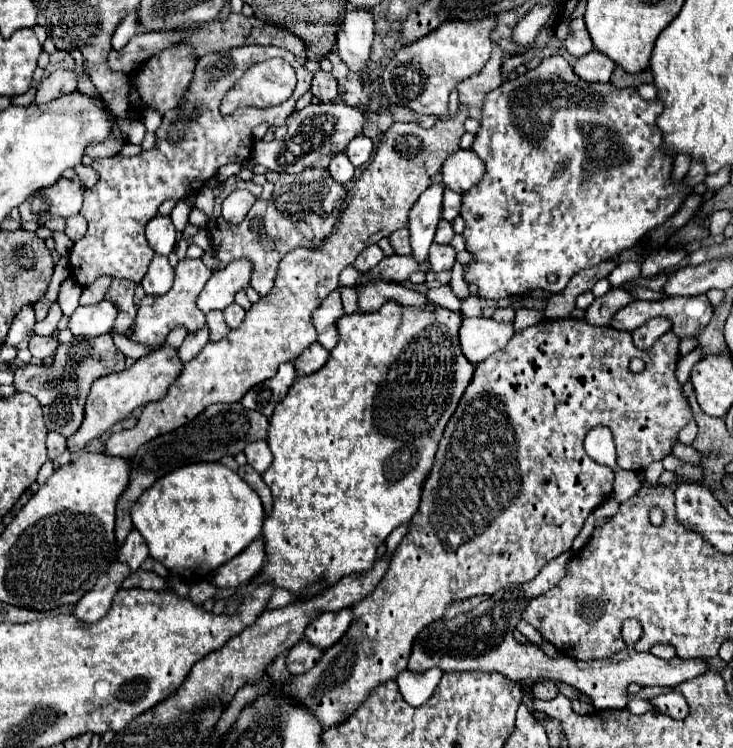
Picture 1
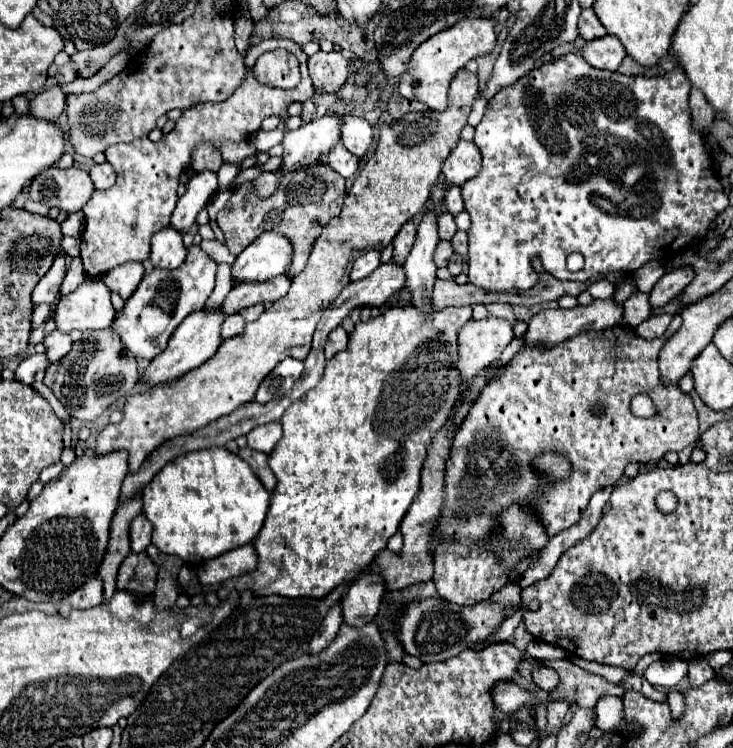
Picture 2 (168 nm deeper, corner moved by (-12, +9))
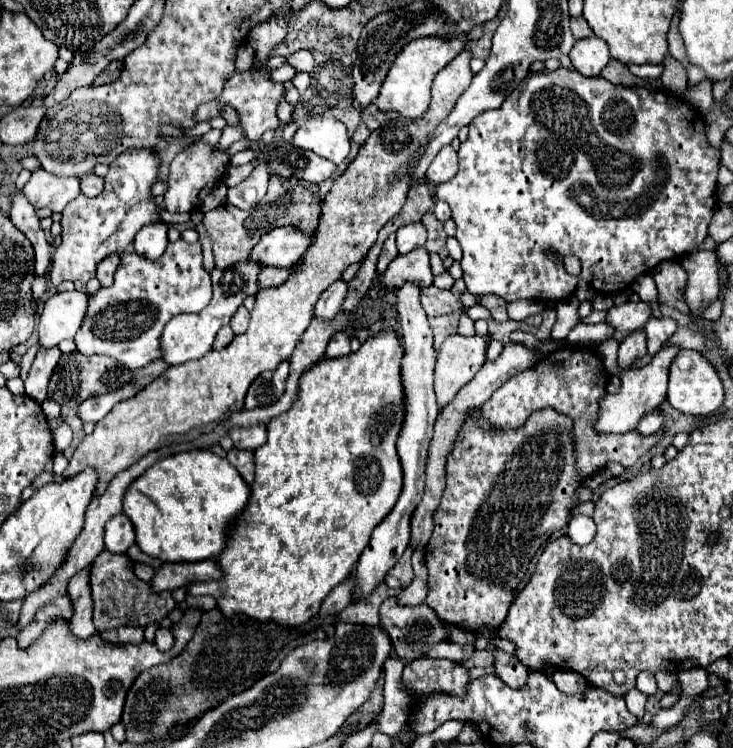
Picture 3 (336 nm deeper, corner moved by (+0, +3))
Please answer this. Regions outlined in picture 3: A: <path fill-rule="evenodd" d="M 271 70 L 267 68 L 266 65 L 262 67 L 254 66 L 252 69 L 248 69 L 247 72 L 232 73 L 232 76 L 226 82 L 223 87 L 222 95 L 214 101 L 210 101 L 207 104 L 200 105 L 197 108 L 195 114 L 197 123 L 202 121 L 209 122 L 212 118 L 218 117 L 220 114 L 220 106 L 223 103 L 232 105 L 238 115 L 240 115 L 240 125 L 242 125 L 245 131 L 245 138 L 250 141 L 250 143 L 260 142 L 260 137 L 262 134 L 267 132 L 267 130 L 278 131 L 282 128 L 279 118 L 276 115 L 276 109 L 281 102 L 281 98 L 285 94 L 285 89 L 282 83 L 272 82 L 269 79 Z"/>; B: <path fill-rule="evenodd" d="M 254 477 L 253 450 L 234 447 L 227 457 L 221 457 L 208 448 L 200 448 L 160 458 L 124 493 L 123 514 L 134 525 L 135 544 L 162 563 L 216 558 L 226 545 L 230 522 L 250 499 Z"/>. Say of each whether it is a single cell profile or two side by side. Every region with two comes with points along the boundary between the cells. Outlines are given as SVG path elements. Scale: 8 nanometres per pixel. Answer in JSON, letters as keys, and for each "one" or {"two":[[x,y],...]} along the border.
{"A":"one","B":{"two":[[227,457],[227,461],[249,486]]}}

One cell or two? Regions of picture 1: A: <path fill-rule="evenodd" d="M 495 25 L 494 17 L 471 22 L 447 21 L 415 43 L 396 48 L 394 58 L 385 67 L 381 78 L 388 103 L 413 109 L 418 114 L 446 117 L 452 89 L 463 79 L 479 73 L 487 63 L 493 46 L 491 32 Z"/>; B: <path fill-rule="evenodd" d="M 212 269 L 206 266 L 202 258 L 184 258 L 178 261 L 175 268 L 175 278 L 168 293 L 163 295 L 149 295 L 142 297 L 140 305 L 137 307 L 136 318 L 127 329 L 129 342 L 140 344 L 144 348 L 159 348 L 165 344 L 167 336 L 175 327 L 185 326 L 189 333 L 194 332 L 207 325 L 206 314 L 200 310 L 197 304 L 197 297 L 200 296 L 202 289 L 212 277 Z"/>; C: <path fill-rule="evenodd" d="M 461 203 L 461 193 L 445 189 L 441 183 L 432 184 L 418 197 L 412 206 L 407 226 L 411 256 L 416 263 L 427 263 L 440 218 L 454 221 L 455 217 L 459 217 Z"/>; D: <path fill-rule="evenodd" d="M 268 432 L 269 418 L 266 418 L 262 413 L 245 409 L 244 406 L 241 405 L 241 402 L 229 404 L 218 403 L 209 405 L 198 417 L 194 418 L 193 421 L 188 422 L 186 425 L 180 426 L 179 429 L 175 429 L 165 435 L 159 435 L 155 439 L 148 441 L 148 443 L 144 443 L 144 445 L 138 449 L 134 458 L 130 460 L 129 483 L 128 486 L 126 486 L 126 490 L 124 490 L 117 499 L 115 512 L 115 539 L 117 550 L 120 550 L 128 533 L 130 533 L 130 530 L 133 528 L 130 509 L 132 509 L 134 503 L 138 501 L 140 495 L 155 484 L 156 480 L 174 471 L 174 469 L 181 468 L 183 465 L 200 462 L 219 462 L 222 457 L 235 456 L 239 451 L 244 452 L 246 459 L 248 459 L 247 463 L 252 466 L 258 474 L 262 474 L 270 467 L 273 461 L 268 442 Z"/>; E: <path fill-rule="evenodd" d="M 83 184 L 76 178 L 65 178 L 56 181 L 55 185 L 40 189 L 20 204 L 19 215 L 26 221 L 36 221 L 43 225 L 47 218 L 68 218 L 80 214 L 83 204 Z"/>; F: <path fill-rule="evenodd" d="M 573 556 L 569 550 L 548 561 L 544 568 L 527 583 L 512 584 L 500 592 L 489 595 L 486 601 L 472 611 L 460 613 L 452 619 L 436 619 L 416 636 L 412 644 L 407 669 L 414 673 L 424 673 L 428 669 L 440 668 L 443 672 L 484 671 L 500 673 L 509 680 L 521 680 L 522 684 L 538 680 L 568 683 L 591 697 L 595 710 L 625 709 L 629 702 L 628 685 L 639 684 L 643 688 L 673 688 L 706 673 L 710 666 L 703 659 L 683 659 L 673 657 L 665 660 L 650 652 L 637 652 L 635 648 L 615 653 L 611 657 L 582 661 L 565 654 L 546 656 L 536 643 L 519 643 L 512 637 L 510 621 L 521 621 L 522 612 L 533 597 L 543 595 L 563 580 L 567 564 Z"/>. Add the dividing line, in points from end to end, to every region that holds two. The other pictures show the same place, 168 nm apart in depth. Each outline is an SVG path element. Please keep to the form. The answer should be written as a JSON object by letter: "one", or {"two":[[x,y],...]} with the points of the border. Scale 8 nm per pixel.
{"A":"one","B":"one","C":{"two":[[444,188],[441,194],[441,217]]},"D":{"two":[[267,440],[253,440],[243,448],[243,451]]},"E":"one","F":"one"}

